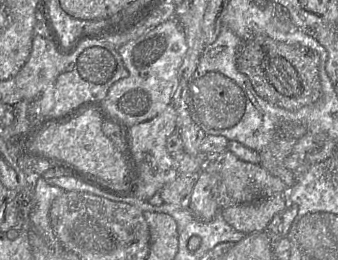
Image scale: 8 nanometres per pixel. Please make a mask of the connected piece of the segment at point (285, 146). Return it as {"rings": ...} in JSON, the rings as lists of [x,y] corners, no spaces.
{"rings":[[[300,122],[281,124],[272,140],[259,151],[259,164],[271,175],[279,178],[287,188],[295,183],[294,174],[284,166],[284,159],[292,152],[295,143],[308,133],[306,126]]]}

